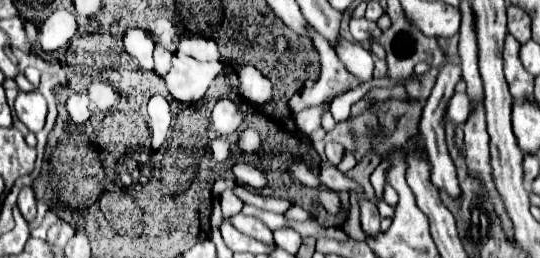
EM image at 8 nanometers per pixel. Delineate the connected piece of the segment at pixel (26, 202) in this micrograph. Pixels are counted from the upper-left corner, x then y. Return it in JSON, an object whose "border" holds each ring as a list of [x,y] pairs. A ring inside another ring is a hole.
{"border":[[[27,186],[21,188],[21,192],[19,192],[19,200],[17,200],[17,206],[19,206],[19,210],[21,210],[21,214],[25,216],[27,222],[31,222],[31,220],[35,218],[35,204],[37,204],[37,200],[35,200],[33,190],[27,188]]]}

